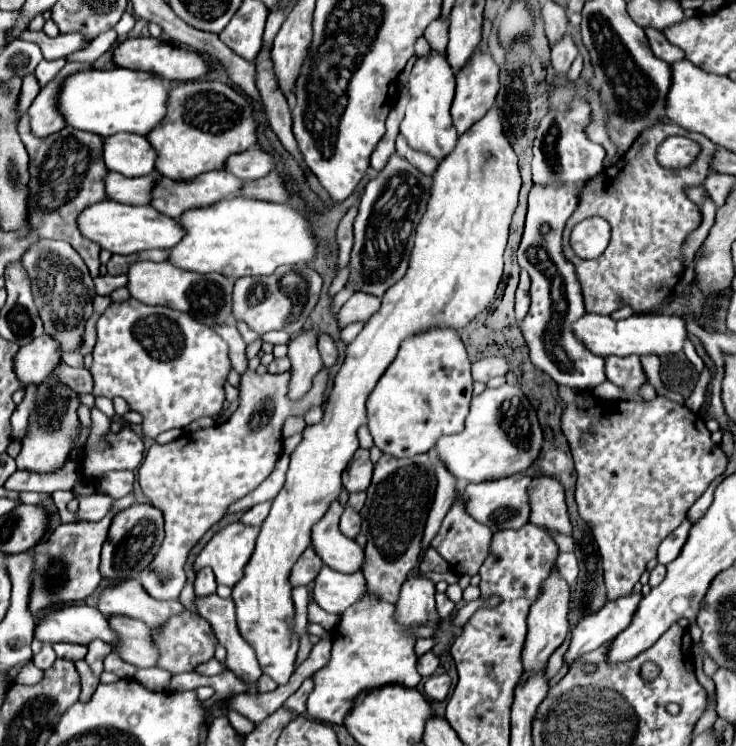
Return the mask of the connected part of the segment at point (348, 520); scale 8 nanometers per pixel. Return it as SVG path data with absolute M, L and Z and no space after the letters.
M344 506L342 518L340 518L340 530L348 538L356 538L356 534L360 532L360 516L356 510L352 510L352 506Z

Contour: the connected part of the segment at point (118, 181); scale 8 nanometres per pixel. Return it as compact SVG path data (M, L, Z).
M110 172L106 176L108 198L122 204L148 204L158 176L158 172L152 172L140 178L126 178L118 172Z

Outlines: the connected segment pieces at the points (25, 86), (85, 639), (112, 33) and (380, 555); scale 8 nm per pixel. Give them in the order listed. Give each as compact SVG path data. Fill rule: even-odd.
M32 74L26 76L26 78L22 80L22 88L20 88L20 94L18 94L16 112L18 112L18 114L24 114L24 112L30 108L30 104L34 102L34 98L38 96L38 92L40 92L38 80L36 80Z
M72 604L44 614L36 626L36 638L48 644L74 642L84 646L96 638L110 646L118 642L118 634L110 628L108 618L86 604Z
M110 29L92 40L88 45L88 48L67 56L66 60L67 62L80 61L93 63L113 46L116 39L116 31L114 29Z
M384 454L374 466L374 478L368 488L368 498L362 516L362 532L366 534L366 564L362 568L368 594L384 602L398 602L400 586L418 564L422 552L422 530L426 526L426 514L430 502L434 502L436 470L432 454L418 454L412 458L392 458Z

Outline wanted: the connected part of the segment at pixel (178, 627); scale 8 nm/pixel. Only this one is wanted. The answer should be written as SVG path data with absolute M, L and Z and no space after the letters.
M186 610L178 616L172 616L162 630L156 630L154 632L154 642L158 644L158 650L160 650L158 666L172 672L172 674L180 674L180 672L192 672L198 664L208 662L210 658L214 658L216 638L212 634L210 624L206 620L202 620L202 616L190 614Z

